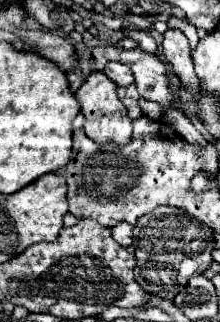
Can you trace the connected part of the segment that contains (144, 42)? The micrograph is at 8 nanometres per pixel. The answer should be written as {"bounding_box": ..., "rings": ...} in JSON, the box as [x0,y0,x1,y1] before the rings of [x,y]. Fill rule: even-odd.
{"bounding_box":[124,28,157,53],"rings":[[[125,28],[124,34],[126,37],[132,38],[139,43],[139,46],[148,53],[156,53],[157,44],[155,40],[146,32],[141,32],[137,28]]]}

